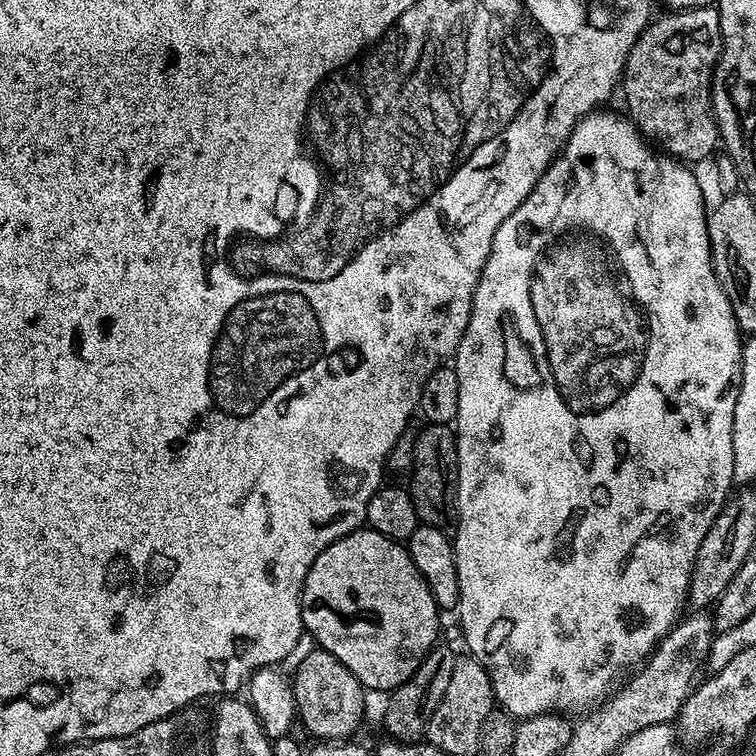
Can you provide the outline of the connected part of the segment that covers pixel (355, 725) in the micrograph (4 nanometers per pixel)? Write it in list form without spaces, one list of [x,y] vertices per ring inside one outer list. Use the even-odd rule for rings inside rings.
[[[317,650],[299,657],[292,693],[296,699],[296,715],[309,737],[320,742],[344,742],[360,728],[364,720],[366,689],[358,678],[334,654]]]

